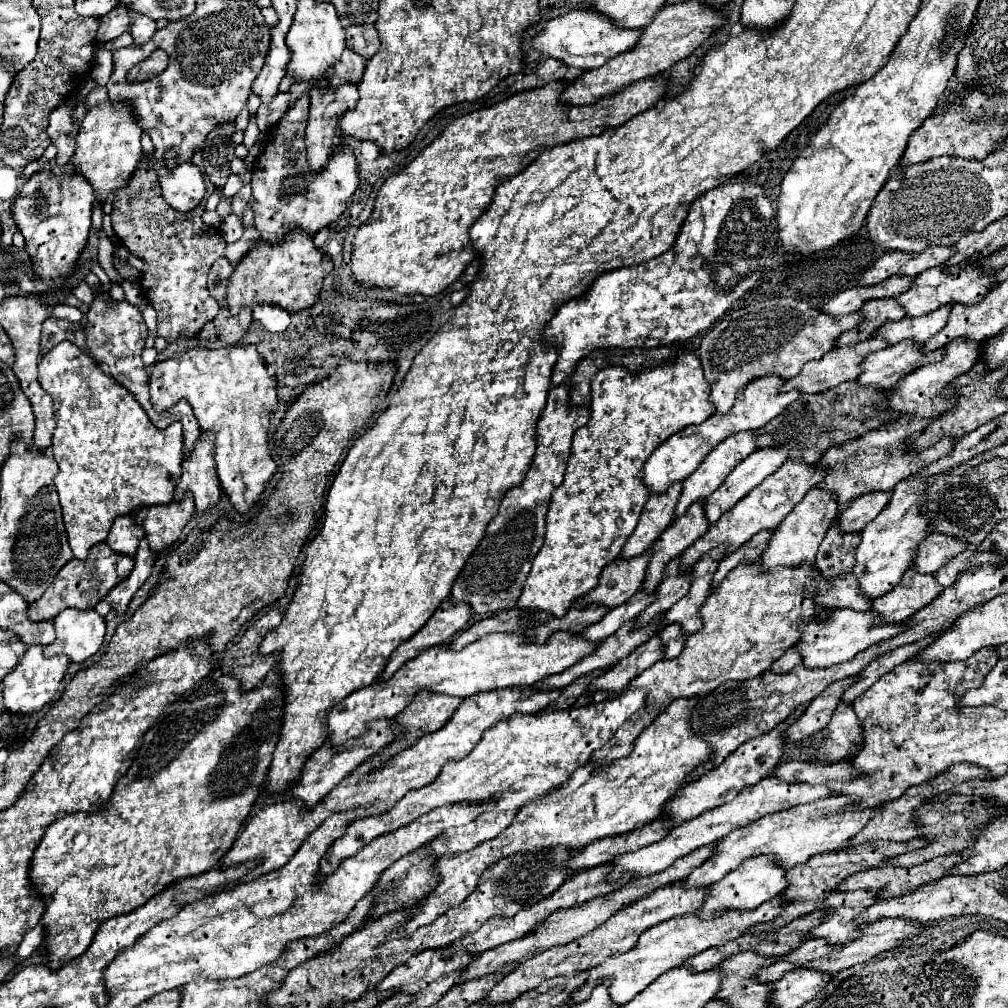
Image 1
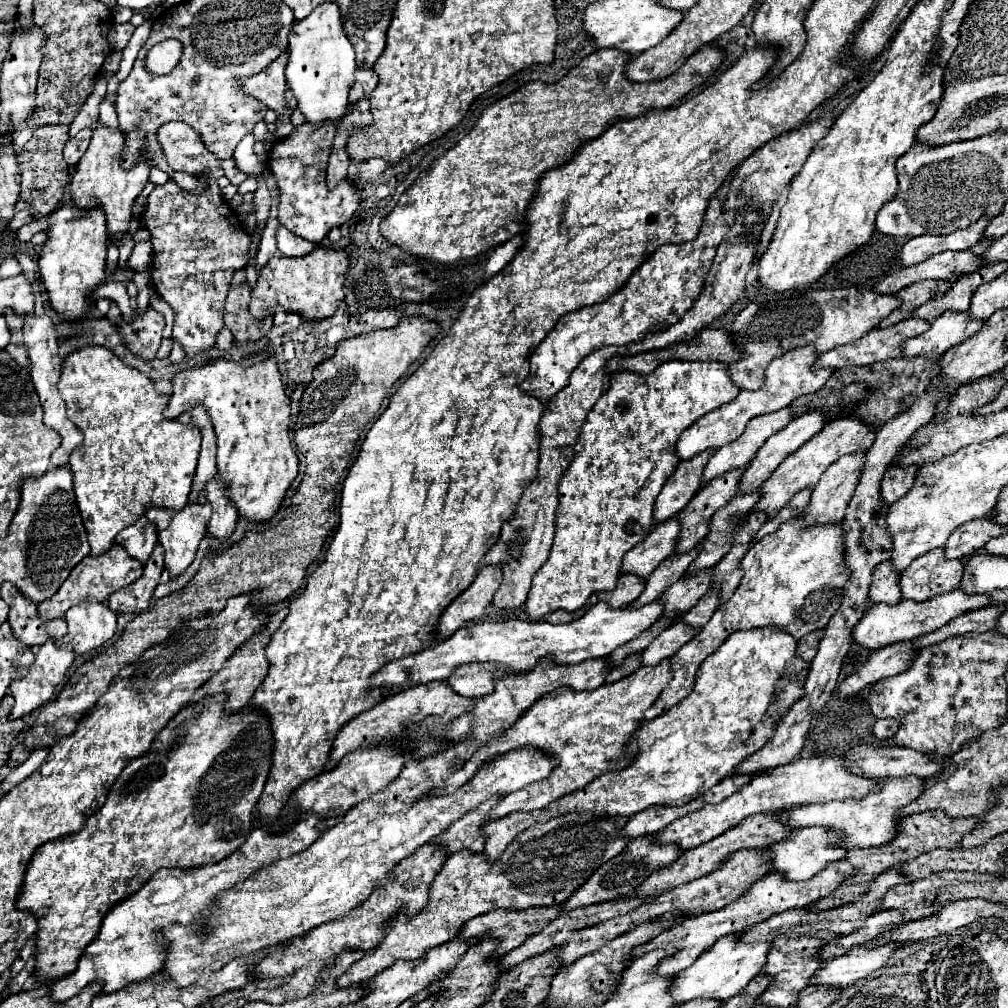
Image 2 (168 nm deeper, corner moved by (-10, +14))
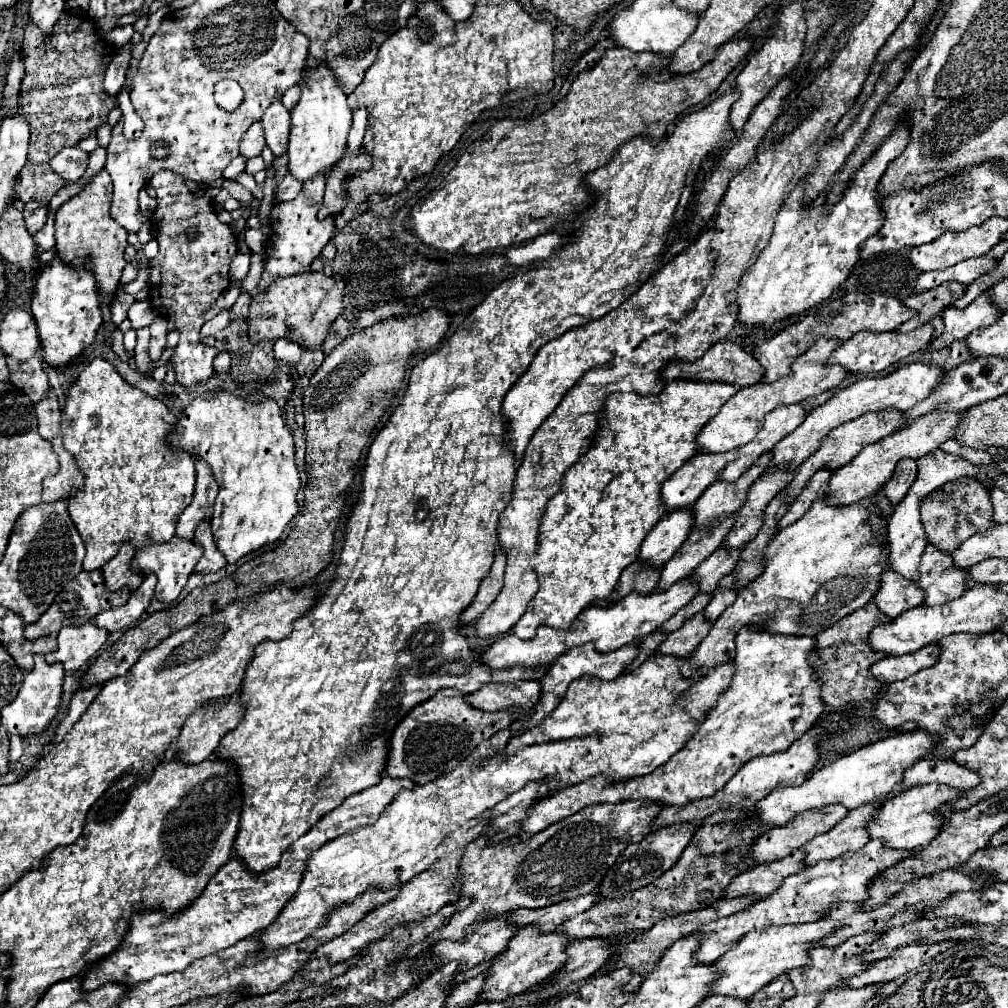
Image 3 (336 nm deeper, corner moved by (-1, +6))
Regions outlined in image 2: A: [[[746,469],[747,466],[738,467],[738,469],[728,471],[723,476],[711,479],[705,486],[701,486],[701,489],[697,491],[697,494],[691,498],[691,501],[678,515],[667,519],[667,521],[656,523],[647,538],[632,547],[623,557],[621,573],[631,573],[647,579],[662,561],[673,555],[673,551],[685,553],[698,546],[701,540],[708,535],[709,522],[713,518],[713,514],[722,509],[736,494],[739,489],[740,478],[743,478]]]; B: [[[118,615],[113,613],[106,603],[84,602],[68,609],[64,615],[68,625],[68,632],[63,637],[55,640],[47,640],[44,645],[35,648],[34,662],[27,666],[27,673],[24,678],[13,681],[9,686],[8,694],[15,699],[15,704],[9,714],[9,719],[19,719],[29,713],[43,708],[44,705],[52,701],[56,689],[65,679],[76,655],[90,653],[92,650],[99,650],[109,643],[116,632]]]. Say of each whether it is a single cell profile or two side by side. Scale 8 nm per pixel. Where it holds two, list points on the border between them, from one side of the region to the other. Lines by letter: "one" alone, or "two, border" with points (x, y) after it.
A: two, border (676, 516), (679, 522), (679, 533), (675, 542), (675, 550)
B: two, border (54, 640), (58, 645), (69, 644), (76, 654)

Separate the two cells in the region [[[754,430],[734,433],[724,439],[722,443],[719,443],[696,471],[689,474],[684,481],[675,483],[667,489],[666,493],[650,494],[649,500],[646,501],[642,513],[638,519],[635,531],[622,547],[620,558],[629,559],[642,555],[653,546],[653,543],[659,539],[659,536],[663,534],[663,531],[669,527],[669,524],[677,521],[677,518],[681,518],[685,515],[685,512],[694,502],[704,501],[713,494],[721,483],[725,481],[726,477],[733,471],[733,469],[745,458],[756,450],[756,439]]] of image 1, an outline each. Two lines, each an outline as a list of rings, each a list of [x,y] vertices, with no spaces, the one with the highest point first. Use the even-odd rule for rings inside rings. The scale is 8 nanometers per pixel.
[[[754,430],[734,433],[727,437],[727,439],[724,439],[722,443],[719,443],[719,445],[703,459],[702,463],[697,467],[697,470],[693,471],[693,473],[689,474],[689,476],[682,481],[682,491],[675,508],[672,522],[677,521],[677,518],[681,518],[685,515],[685,512],[692,503],[704,501],[721,486],[721,483],[725,481],[729,473],[731,473],[741,461],[744,461],[748,455],[753,453],[753,450],[756,450],[755,437]]]
[[[679,482],[671,485],[666,493],[650,494],[635,531],[622,547],[620,558],[629,559],[650,550],[663,531],[672,524],[681,491],[682,482]]]

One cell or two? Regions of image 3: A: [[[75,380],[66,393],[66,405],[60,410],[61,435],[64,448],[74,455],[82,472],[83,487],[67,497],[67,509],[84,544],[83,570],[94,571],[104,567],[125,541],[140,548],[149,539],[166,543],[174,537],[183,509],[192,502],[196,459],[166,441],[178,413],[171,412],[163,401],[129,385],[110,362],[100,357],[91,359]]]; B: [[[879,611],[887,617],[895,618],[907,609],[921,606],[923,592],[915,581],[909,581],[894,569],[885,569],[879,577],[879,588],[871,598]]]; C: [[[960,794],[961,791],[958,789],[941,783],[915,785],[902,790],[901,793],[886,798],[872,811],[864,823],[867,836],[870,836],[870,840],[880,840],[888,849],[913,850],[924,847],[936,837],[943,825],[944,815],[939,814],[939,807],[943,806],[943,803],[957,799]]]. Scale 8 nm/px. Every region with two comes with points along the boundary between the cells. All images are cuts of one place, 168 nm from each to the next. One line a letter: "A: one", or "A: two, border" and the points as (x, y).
A: one
B: one
C: one

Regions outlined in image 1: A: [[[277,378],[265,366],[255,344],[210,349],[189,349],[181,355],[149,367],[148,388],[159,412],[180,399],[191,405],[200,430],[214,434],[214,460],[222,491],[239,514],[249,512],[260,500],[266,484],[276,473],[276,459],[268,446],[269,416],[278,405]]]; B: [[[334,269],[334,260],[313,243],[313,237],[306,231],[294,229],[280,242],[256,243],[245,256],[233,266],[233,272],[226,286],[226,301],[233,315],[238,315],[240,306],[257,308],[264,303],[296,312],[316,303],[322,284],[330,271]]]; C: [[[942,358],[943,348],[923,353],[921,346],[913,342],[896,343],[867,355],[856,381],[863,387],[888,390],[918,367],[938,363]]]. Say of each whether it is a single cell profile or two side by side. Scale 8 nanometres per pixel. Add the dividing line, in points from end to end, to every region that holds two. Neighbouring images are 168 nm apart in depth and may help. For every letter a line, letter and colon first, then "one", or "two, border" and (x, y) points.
A: one
B: one
C: one

